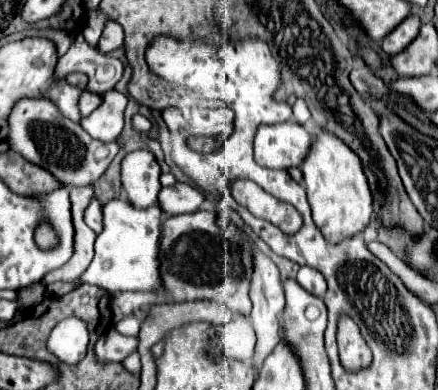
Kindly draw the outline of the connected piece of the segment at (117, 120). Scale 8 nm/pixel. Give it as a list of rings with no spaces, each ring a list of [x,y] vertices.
[[[111,89],[103,95],[103,105],[89,117],[81,119],[81,127],[99,141],[117,141],[123,129],[123,111],[127,107],[129,95]]]

